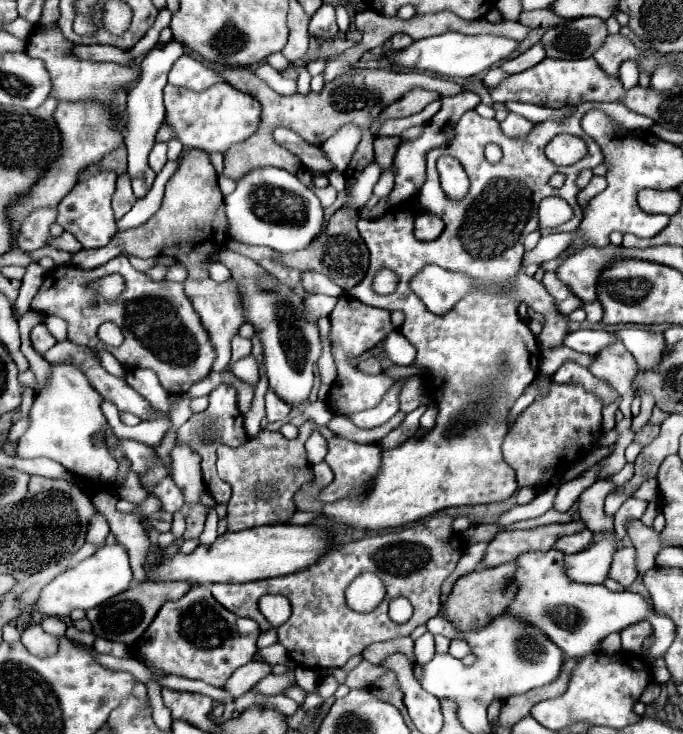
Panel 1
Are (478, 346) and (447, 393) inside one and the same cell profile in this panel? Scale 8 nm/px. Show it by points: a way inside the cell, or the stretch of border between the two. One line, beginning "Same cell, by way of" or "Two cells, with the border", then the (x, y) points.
Same cell, by way of (470, 355)

